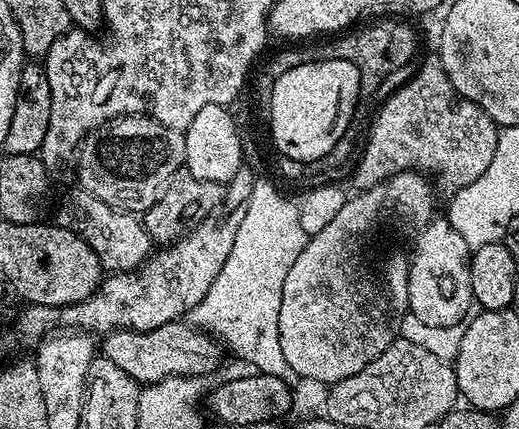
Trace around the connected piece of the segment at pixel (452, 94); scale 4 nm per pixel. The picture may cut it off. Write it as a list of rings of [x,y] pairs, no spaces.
[[[439,63],[425,65],[406,85],[401,85],[397,93],[393,93],[381,105],[373,126],[369,129],[369,142],[357,161],[357,170],[353,173],[353,181],[358,190],[374,189],[385,181],[390,181],[395,175],[410,171],[424,171],[431,178],[436,192],[452,195],[457,193],[467,183],[475,183],[483,171],[491,164],[491,158],[495,155],[497,146],[497,134],[499,127],[473,101],[459,96],[455,87],[451,87],[451,79],[443,71]]]

